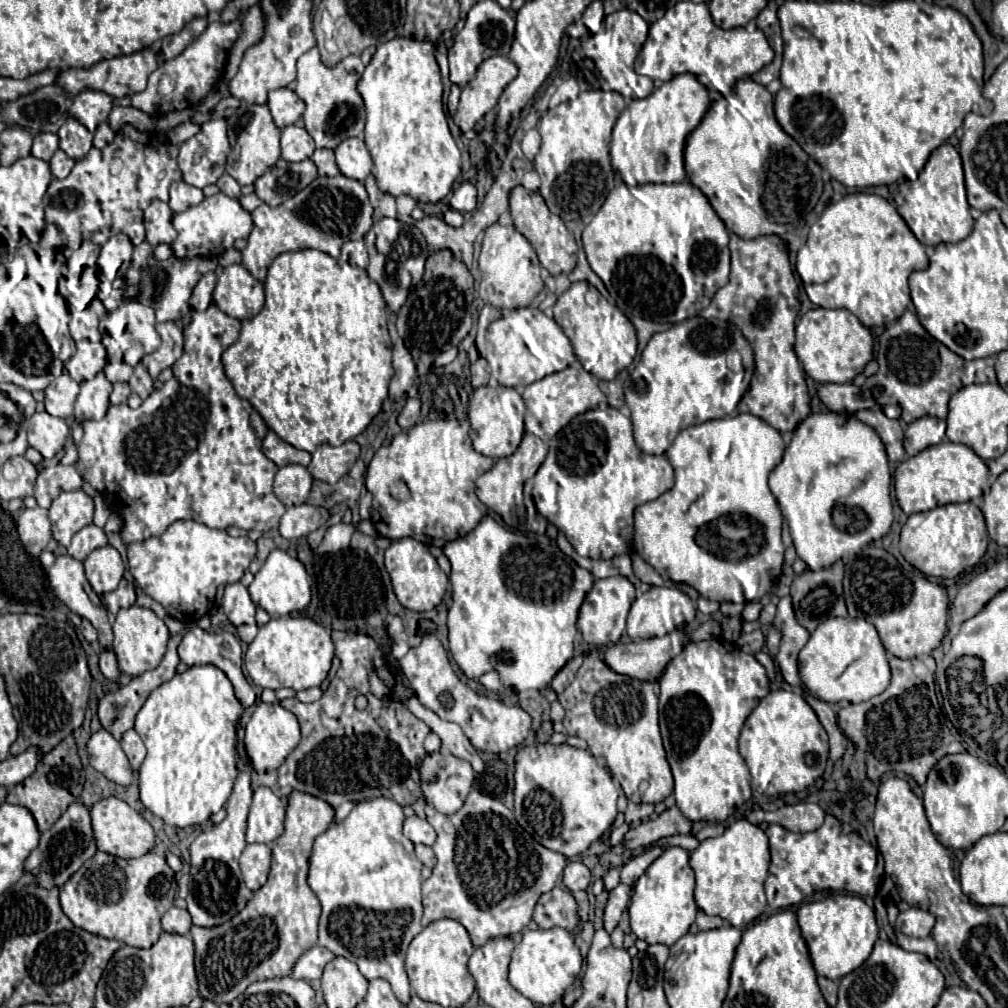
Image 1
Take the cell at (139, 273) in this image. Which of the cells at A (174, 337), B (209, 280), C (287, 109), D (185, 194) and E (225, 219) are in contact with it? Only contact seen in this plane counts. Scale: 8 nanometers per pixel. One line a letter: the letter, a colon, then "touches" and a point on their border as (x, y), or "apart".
A: touches (168, 321)
B: touches (196, 283)
C: apart
D: apart
E: touches (194, 257)

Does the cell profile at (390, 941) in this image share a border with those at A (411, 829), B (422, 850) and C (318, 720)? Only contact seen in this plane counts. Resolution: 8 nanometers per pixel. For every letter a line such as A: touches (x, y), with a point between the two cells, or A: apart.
A: touches (405, 835)
B: touches (417, 857)
C: touches (368, 799)

